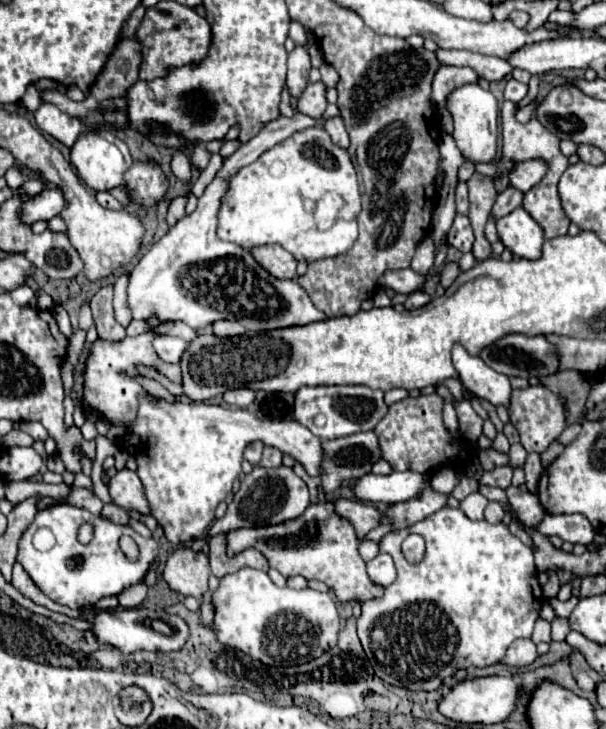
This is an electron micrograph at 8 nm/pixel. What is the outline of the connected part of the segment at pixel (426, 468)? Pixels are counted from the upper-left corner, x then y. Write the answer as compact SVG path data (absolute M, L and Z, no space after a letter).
M437 394L407 398L389 406L387 416L377 424L375 434L379 436L383 458L393 466L393 470L411 470L431 476L439 460L467 458L467 450L465 450L467 446L461 446L461 440L453 438L449 430L443 426L441 410L443 410L443 400Z

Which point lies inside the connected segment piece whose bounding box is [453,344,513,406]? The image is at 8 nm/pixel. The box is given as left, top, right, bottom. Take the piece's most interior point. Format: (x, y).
(489, 385)

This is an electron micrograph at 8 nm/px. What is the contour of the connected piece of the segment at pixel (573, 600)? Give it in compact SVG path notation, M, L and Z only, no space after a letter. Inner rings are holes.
M571 596L567 602L559 602L557 598L551 598L551 600L547 600L547 602L551 602L551 606L555 608L555 614L559 616L559 618L569 618L569 614L571 614L571 610L575 608L575 604L577 604L577 596Z

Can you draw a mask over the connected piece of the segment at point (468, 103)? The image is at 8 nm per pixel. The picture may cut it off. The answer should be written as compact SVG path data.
M467 84L467 86L451 92L451 96L447 100L447 108L451 110L453 122L455 122L453 138L461 150L461 154L465 156L465 160L471 164L493 162L495 154L497 154L497 136L499 136L499 124L497 124L499 122L497 120L499 104L497 104L495 96L477 84Z

